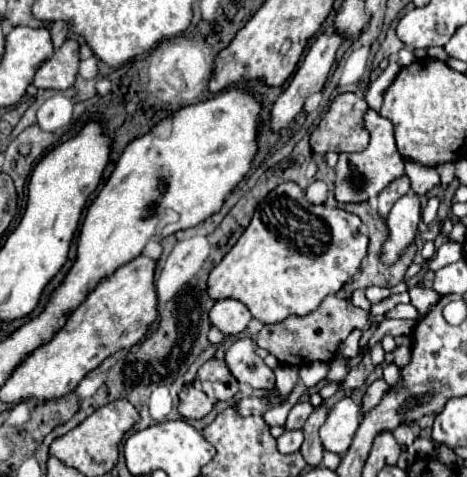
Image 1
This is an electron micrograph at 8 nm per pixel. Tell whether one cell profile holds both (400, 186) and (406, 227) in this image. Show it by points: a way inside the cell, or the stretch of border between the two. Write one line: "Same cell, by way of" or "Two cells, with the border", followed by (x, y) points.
Two cells, with the border (386, 218), (387, 215), (391, 212), (393, 205), (401, 197), (403, 197), (403, 195), (406, 195), (407, 193), (409, 193), (409, 191), (412, 190)

